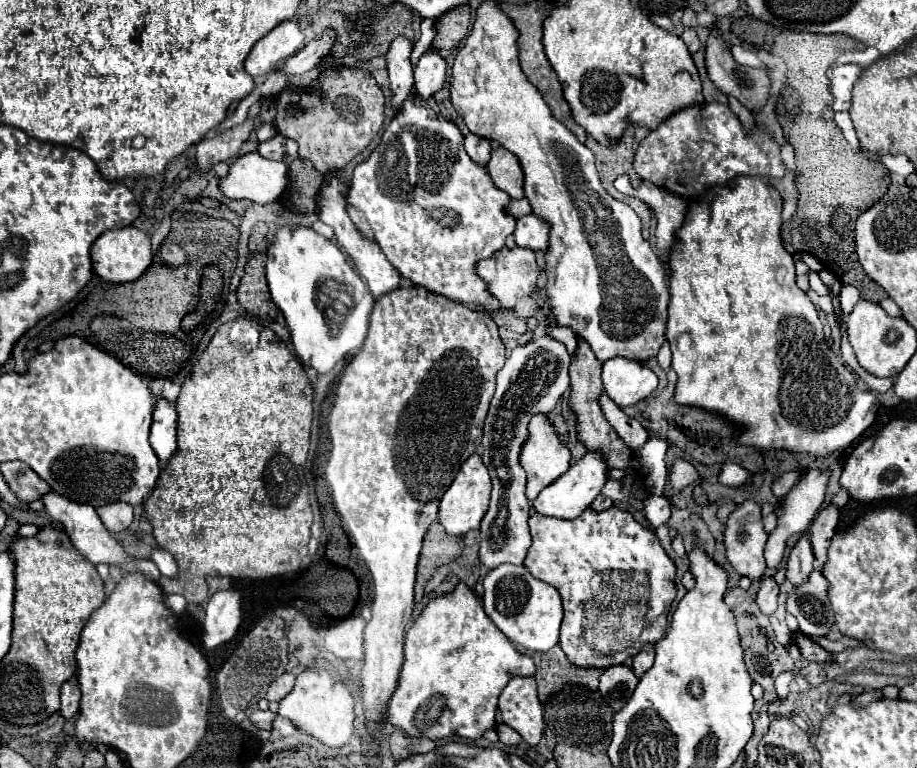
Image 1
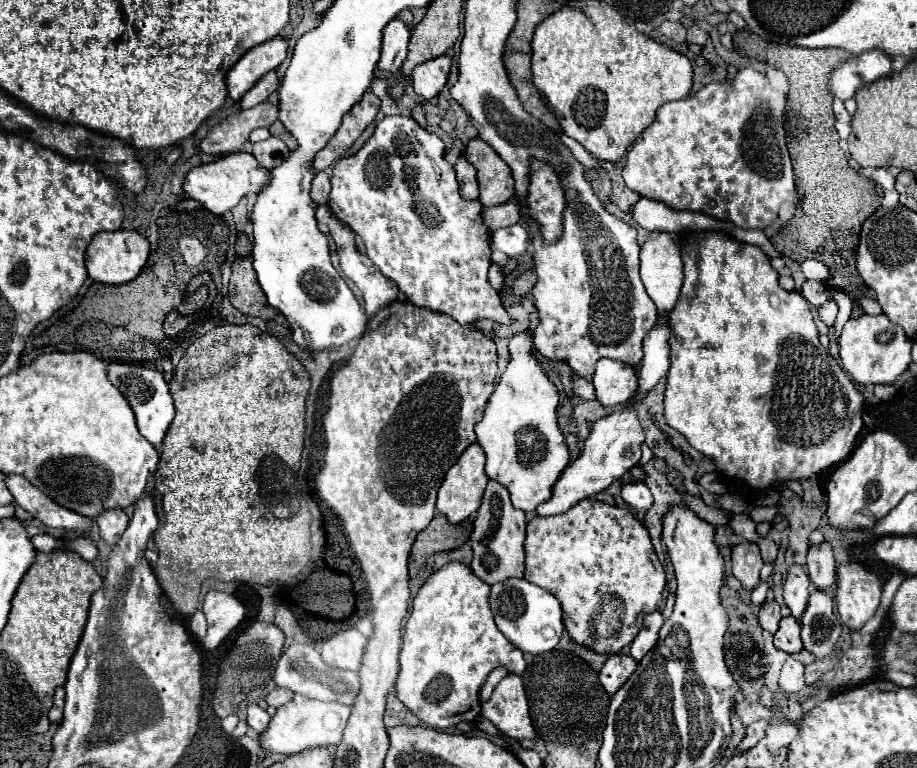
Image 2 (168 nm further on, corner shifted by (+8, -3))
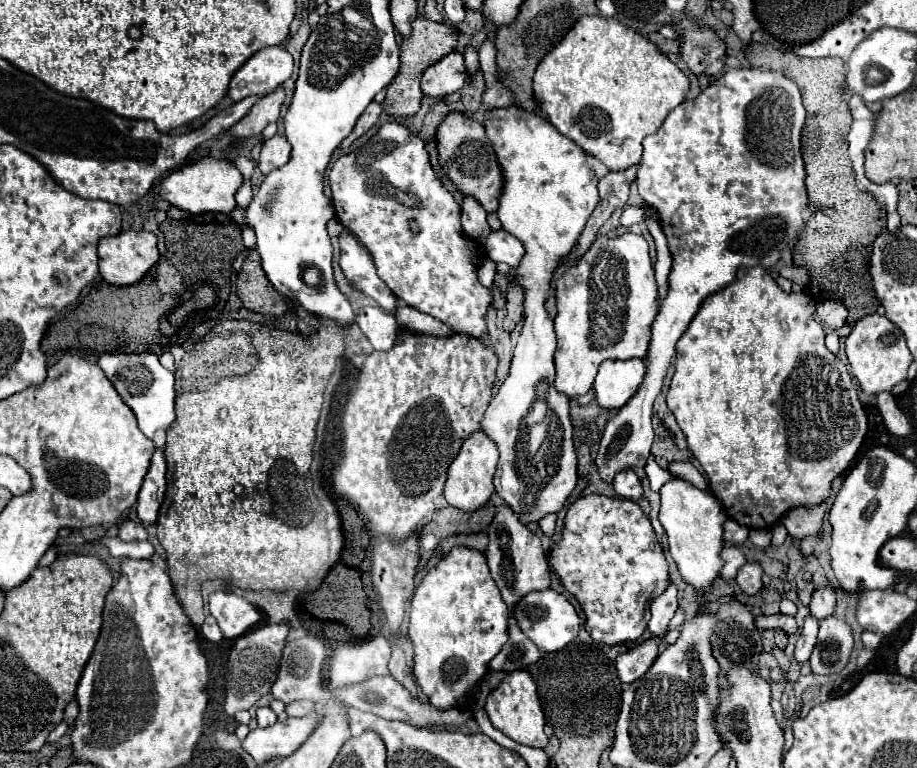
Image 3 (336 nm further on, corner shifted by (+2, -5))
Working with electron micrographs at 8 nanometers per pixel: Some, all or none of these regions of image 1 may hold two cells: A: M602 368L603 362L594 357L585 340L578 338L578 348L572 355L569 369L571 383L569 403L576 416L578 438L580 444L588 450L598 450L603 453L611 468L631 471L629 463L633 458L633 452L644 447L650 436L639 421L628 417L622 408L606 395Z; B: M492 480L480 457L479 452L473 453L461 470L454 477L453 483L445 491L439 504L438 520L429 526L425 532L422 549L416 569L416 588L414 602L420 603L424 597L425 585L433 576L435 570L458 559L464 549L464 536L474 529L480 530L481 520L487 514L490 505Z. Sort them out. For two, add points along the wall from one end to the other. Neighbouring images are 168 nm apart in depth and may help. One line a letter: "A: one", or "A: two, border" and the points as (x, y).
A: two, border (603, 392), (598, 396), (598, 404), (605, 419), (633, 451)
B: two, border (438, 520), (450, 533), (463, 536)

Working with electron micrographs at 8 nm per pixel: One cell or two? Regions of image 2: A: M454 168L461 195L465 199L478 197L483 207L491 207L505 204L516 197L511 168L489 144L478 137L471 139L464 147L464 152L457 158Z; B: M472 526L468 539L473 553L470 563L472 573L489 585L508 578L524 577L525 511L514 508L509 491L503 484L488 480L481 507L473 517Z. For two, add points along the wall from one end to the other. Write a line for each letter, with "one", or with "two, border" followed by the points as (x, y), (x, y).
A: two, border (464, 152), (464, 155), (476, 170), (478, 196)
B: one

